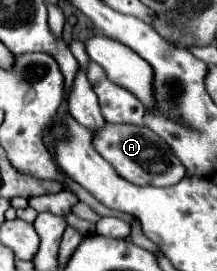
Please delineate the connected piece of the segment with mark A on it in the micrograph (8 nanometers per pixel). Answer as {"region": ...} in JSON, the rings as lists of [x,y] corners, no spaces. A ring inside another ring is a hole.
{"region":[[[105,125],[93,135],[93,145],[107,159],[115,171],[135,185],[175,185],[185,177],[185,167],[171,153],[167,143],[147,127],[135,125]]]}

